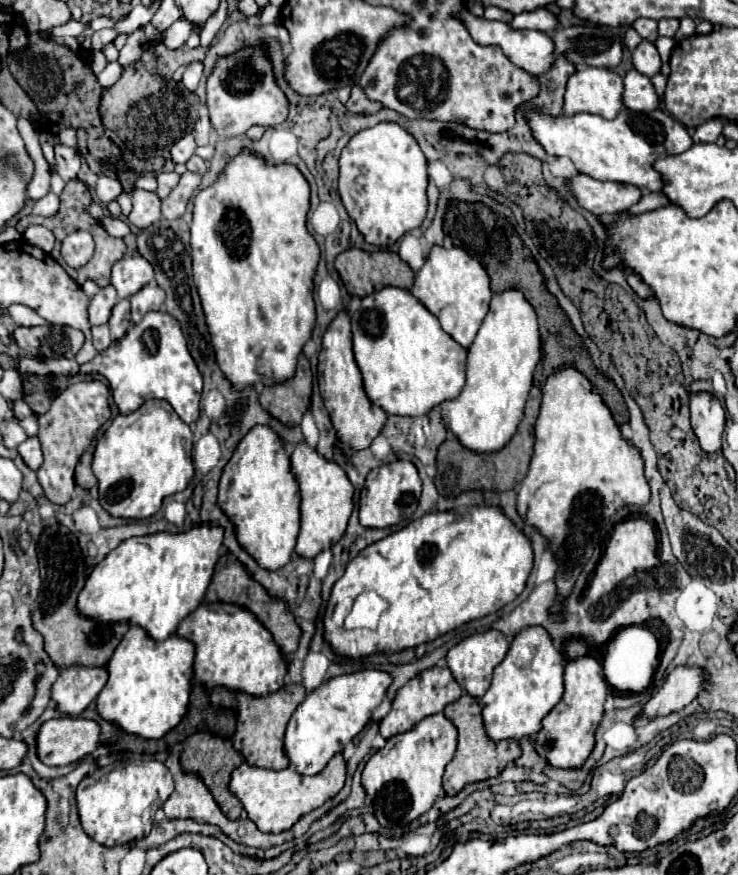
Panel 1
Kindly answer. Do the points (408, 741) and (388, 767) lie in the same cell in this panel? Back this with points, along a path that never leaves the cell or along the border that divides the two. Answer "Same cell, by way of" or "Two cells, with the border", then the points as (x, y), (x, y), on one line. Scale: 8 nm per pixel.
Same cell, by way of (398, 761)

